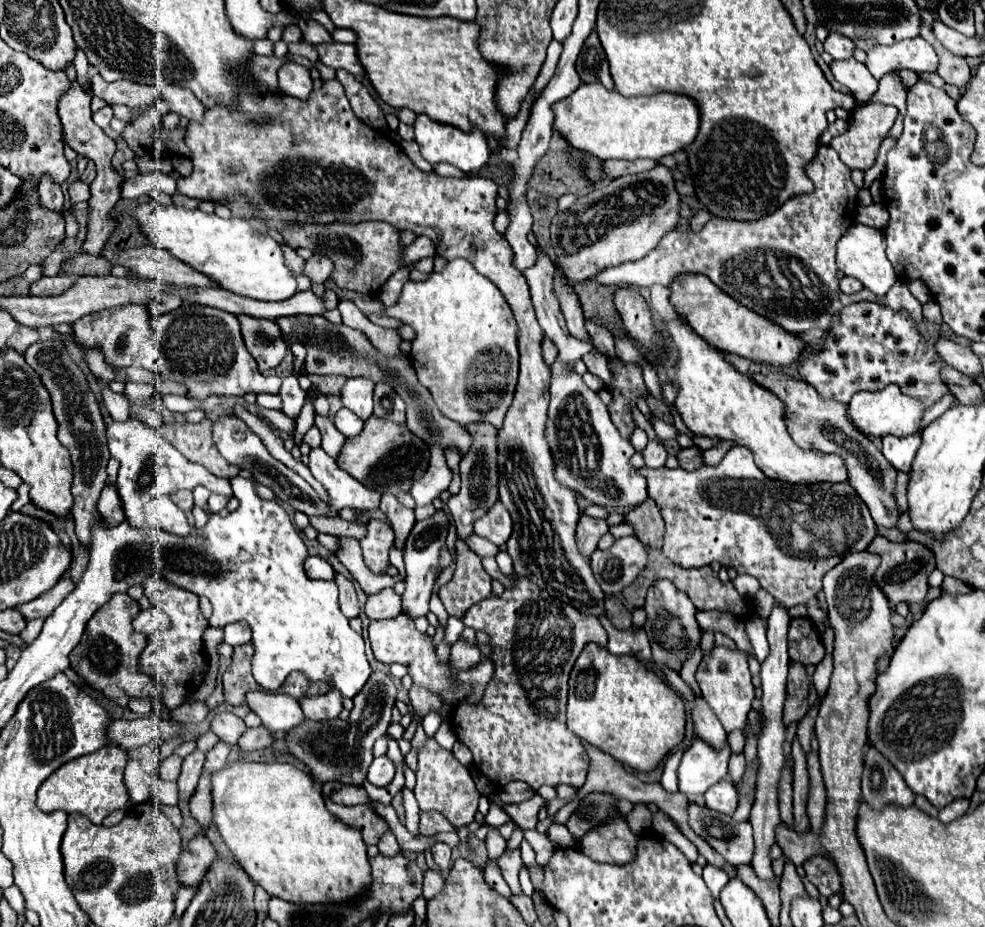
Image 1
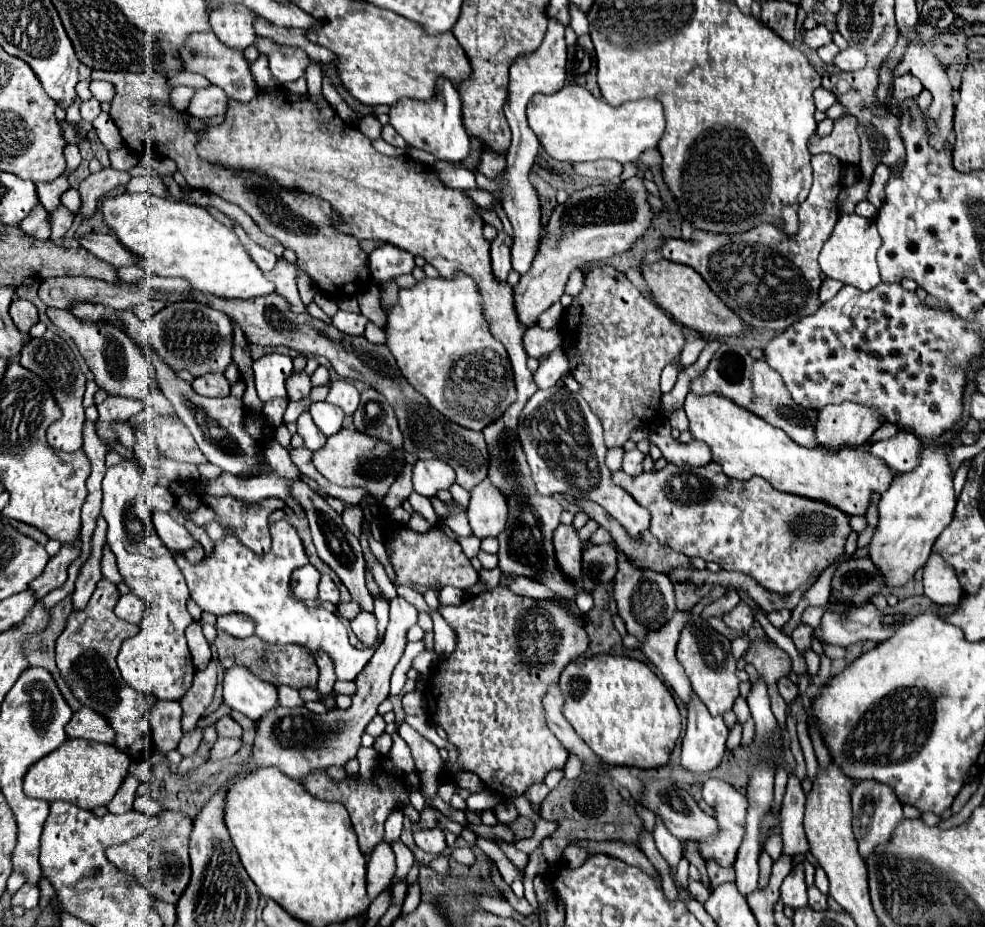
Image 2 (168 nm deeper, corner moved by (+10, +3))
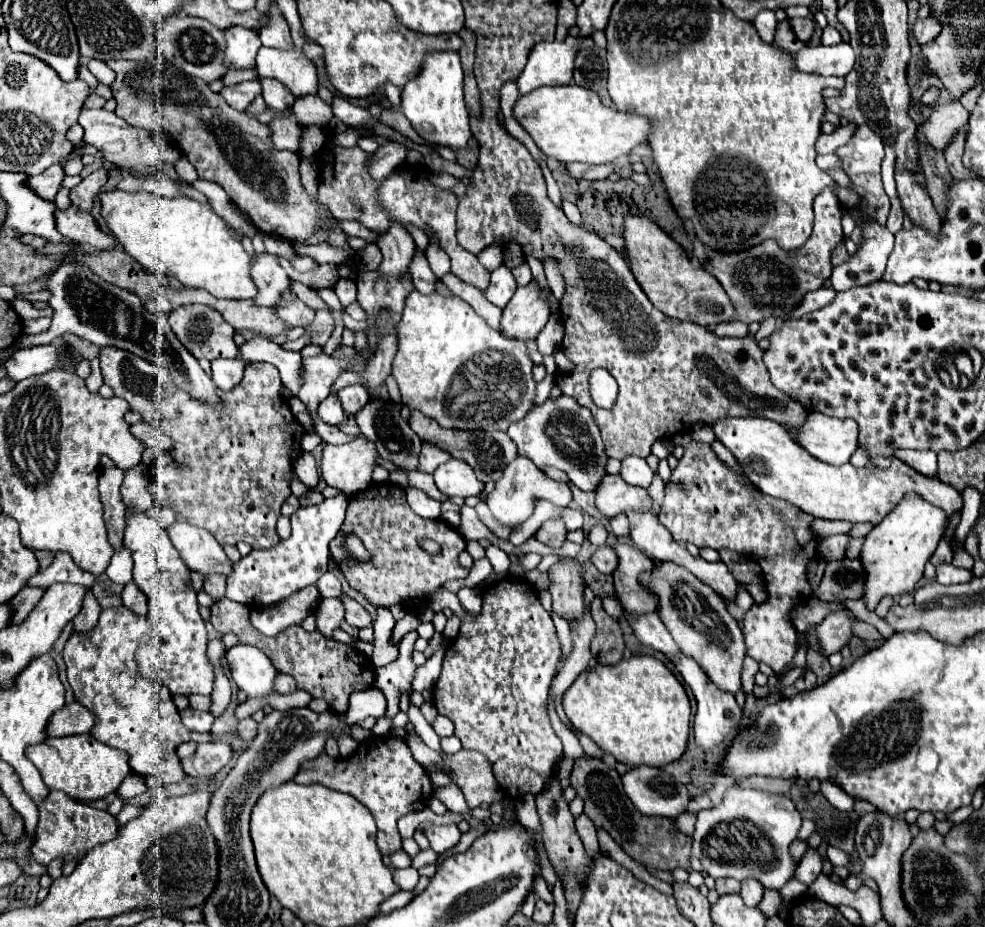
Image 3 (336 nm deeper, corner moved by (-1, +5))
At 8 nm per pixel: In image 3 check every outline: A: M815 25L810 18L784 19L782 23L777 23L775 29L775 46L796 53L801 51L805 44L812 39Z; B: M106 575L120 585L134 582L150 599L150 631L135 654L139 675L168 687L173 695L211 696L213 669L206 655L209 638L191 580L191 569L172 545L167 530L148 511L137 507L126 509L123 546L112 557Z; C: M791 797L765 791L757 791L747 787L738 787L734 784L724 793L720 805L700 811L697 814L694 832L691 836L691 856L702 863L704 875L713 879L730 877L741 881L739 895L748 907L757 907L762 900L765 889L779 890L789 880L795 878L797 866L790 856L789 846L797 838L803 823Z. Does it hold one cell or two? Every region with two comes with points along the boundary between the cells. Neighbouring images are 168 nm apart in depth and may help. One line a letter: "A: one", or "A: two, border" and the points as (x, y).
A: two, border (789, 19), (788, 22), (792, 31), (804, 44)
B: two, border (123, 545), (131, 556), (133, 581)
C: two, border (741, 882), (745, 878), (753, 877), (765, 888)

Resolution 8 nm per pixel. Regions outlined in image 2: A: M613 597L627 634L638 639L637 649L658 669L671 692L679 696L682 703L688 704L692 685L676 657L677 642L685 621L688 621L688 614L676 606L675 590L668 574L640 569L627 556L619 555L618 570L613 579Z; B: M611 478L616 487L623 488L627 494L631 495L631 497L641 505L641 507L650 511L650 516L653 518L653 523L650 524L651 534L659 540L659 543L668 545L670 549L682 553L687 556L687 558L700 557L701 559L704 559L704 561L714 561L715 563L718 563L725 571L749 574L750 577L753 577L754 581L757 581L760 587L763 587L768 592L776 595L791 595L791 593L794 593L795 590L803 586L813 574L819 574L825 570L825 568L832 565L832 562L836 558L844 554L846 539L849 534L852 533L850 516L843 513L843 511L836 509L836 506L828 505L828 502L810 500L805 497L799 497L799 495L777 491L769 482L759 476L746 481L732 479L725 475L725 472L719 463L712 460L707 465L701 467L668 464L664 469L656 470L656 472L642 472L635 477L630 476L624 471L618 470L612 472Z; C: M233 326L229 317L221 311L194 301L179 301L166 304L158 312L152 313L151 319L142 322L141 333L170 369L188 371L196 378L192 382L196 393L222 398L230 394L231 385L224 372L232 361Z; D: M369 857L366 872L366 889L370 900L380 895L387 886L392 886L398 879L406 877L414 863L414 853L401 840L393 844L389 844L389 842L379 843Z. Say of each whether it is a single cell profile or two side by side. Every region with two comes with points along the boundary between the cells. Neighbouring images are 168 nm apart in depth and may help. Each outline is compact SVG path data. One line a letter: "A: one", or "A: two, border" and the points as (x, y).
A: two, border (678, 611), (659, 628), (651, 630), (642, 640), (638, 641)
B: one
C: two, border (223, 374), (205, 373), (196, 378)
D: two, border (391, 844), (390, 846), (395, 858), (394, 881)

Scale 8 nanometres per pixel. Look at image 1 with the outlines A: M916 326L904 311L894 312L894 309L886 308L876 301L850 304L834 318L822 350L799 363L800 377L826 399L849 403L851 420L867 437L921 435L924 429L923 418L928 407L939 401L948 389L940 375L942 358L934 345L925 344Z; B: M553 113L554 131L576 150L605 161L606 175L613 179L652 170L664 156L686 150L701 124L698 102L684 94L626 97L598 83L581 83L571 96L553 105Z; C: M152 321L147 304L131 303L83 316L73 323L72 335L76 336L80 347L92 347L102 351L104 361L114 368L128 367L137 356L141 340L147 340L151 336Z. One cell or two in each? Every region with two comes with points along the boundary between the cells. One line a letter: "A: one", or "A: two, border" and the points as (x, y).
A: two, border (849, 402), (858, 391), (878, 390), (894, 382), (907, 394), (920, 398), (927, 407)
B: two, border (605, 161), (610, 158), (651, 158), (656, 161)
C: one

